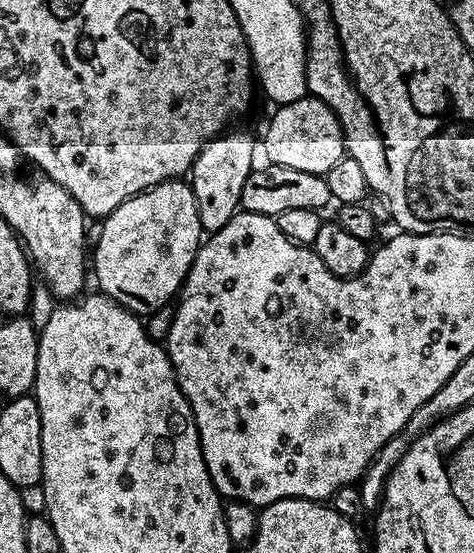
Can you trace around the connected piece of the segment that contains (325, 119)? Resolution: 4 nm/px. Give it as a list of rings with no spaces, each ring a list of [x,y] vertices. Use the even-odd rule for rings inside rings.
[[[307,97],[278,107],[275,112],[266,127],[266,155],[273,166],[324,177],[328,169],[346,155],[346,139],[340,121],[324,101]]]

